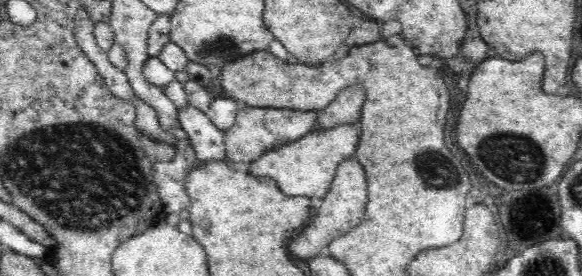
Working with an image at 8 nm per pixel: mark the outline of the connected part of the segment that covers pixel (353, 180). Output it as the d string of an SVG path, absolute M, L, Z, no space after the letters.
M345 159L339 163L337 172L329 187L329 192L322 198L317 213L311 224L305 224L302 231L287 244L287 250L297 258L315 258L321 248L325 248L334 238L339 238L363 218L368 201L365 169L357 159Z

